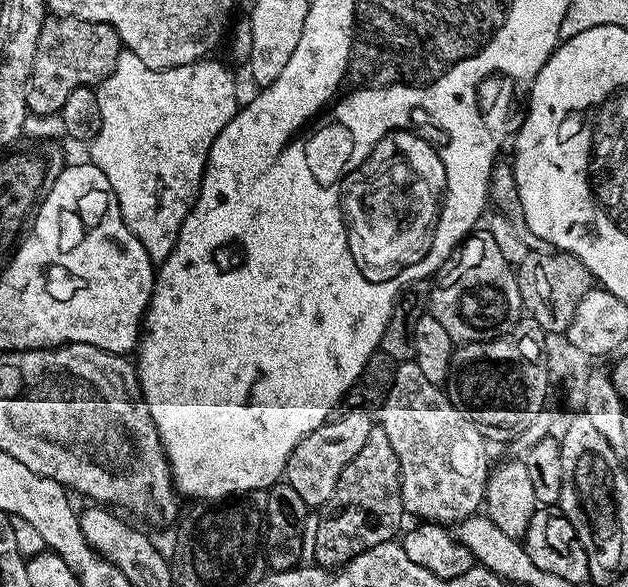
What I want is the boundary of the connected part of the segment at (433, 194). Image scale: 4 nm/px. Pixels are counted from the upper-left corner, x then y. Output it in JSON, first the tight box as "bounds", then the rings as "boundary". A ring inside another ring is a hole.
{"bounds":[329,125,451,287],"boundary":[[[413,125],[387,127],[386,133],[371,143],[367,155],[355,167],[347,167],[329,189],[335,191],[347,255],[367,287],[395,283],[403,271],[411,271],[429,258],[435,251],[435,239],[439,239],[439,223],[451,211],[447,207],[447,199],[451,199],[447,159],[435,143],[435,134]]]}

